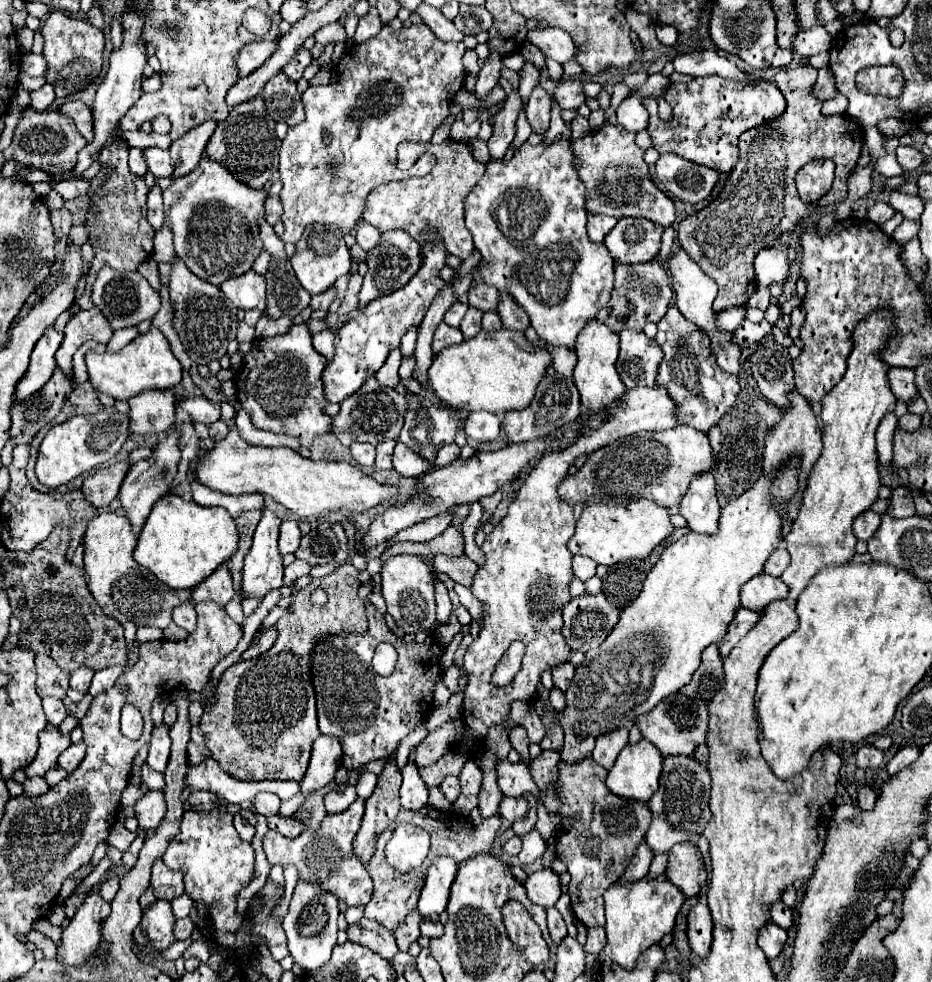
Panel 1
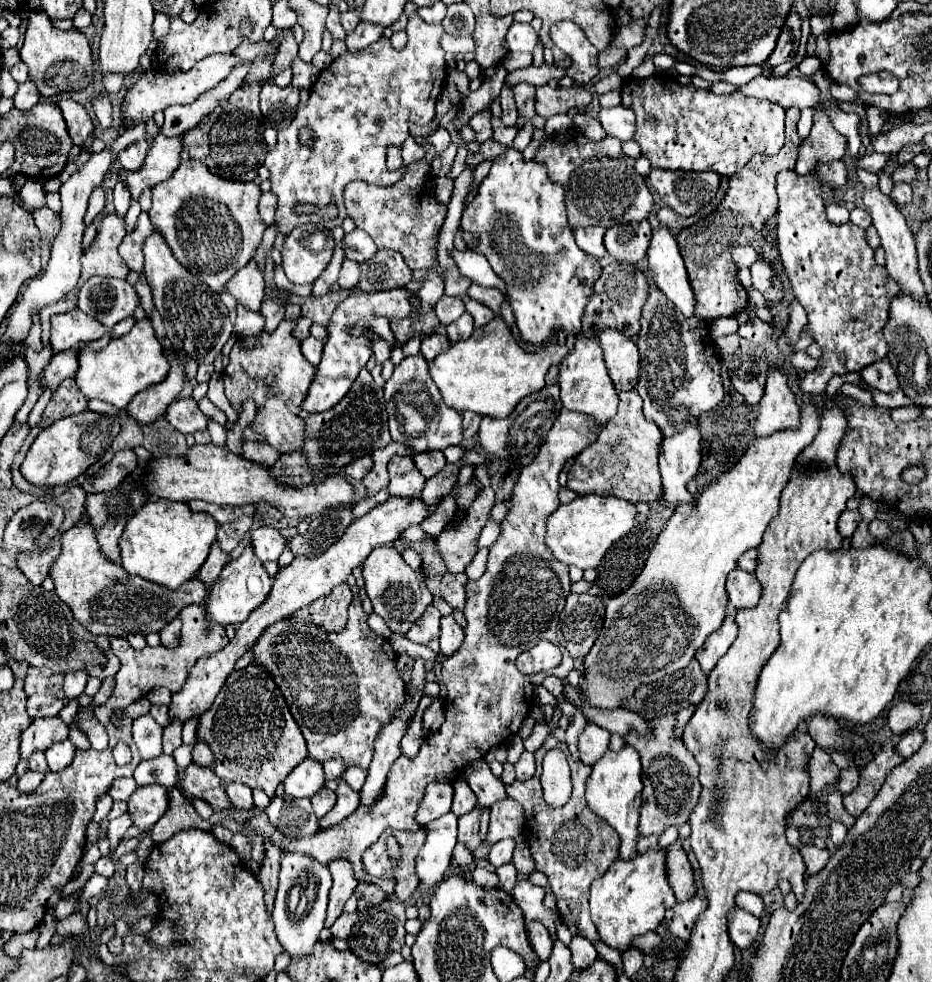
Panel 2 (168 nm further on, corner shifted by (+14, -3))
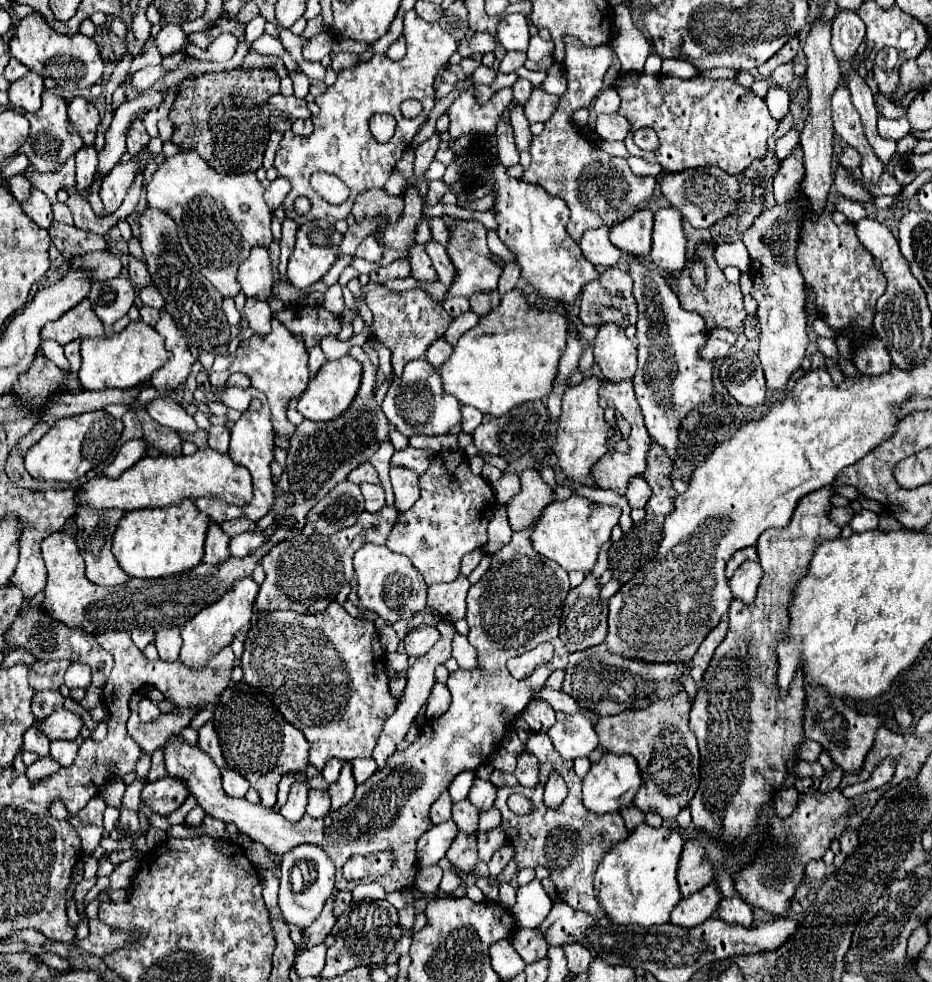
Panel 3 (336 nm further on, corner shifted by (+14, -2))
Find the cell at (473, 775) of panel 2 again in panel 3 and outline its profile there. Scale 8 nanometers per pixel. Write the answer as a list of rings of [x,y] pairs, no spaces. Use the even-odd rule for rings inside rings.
[[[474,778],[472,788],[468,792],[468,800],[478,808],[478,810],[490,810],[496,798],[496,788],[488,780]]]

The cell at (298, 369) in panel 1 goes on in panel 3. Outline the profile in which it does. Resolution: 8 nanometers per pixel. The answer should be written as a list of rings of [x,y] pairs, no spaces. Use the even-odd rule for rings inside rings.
[[[272,318],[272,332],[266,336],[254,334],[248,340],[242,340],[236,360],[230,366],[230,372],[242,372],[250,376],[252,386],[258,388],[260,392],[266,394],[270,410],[272,410],[272,426],[278,436],[292,436],[296,426],[288,422],[286,418],[286,408],[292,402],[292,398],[298,398],[310,380],[310,370],[308,370],[308,354],[302,342],[302,334],[292,334],[282,322]]]

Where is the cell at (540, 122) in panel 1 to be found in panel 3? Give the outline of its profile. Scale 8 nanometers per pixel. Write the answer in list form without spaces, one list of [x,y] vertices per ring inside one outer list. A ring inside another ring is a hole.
[[[518,78],[518,80],[514,82],[512,90],[514,90],[514,104],[520,104],[520,102],[526,102],[526,100],[528,100],[528,96],[530,96],[530,92],[532,92],[532,84],[530,84],[528,80]]]

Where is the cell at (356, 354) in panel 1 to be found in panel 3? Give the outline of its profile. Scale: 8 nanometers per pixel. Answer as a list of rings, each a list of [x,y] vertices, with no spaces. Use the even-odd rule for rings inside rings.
[[[344,356],[340,360],[326,362],[320,368],[320,372],[310,380],[308,388],[300,394],[296,410],[308,420],[330,422],[330,420],[338,418],[338,414],[342,414],[342,412],[346,412],[350,408],[350,404],[354,402],[354,396],[356,396],[356,392],[360,388],[360,380],[362,380],[362,366],[352,356]]]

